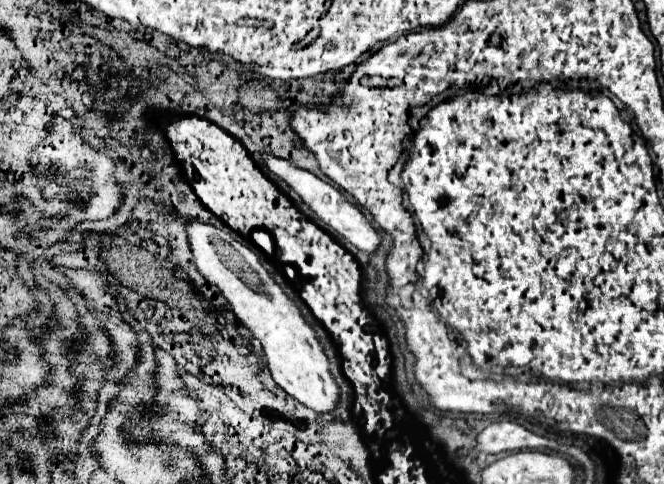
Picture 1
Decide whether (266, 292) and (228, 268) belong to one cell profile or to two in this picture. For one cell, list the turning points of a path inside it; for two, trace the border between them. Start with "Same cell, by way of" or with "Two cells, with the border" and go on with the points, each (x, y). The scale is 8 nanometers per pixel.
Same cell, by way of (248, 280)

